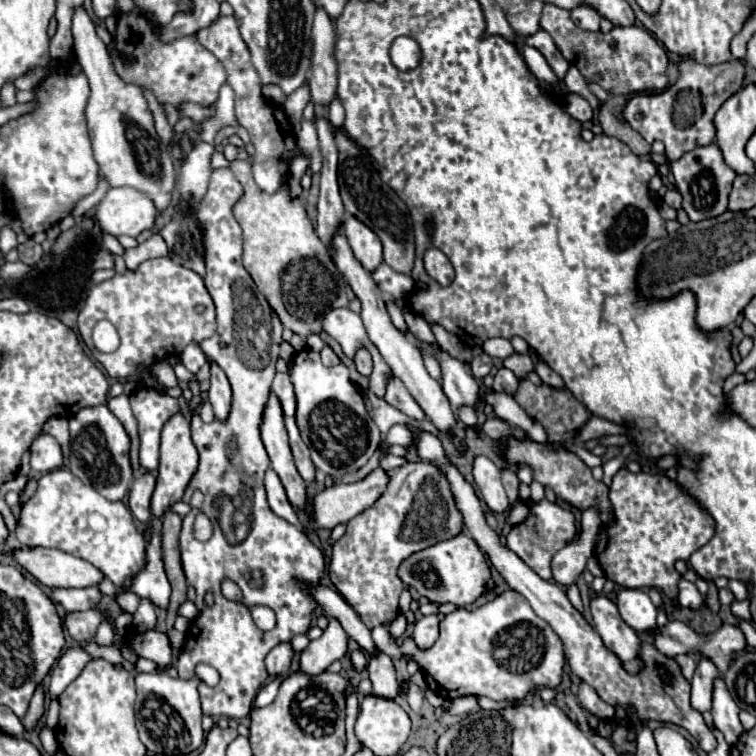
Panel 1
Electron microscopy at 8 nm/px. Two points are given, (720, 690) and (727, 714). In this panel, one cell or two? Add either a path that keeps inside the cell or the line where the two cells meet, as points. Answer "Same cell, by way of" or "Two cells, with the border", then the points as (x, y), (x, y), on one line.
Same cell, by way of (730, 712)

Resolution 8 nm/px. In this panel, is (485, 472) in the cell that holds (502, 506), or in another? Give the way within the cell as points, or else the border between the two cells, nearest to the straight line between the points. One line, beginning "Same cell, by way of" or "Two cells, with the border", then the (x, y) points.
Same cell, by way of (493, 490)

